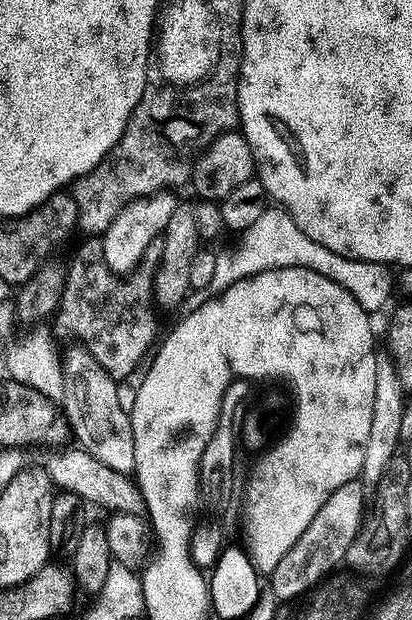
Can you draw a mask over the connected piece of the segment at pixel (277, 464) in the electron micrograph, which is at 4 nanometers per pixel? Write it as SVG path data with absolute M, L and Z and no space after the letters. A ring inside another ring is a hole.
M307 268L264 270L260 274L249 276L228 286L228 290L224 290L219 296L210 297L208 302L204 302L204 306L189 309L185 314L187 316L167 334L166 341L164 341L164 336L161 343L157 345L156 351L149 361L150 368L148 364L145 369L145 376L136 396L136 404L130 412L132 434L136 446L136 462L132 476L137 487L142 491L144 512L148 517L148 524L152 532L162 532L162 536L166 536L166 544L174 544L174 540L170 540L170 536L174 536L174 520L178 520L178 516L188 518L196 457L207 445L208 438L211 437L211 429L214 426L213 419L215 413L218 412L218 402L223 388L228 386L228 382L232 382L232 378L237 373L269 374L290 382L293 394L292 411L296 418L293 431L288 433L286 441L280 442L277 450L271 450L270 456L264 457L266 464L261 464L257 470L258 476L262 476L262 480L256 480L253 483L252 520L262 520L262 528L266 528L266 574L268 574L272 570L276 570L280 558L284 558L284 554L288 554L288 550L292 550L296 538L300 538L300 534L304 534L304 530L308 530L308 522L312 522L312 518L316 518L316 510L320 510L320 506L324 506L328 494L332 494L332 490L340 490L340 486L344 486L344 482L359 479L362 475L364 446L368 446L368 433L372 427L372 401L376 399L376 358L379 355L374 349L374 328L370 325L372 316L371 313L362 309L360 302L356 302L356 298L352 298L352 294L348 294L348 290L344 290L344 286L336 286L336 282L332 282L332 278L328 278L324 274L316 274L316 270ZM286 476L290 476L290 492L286 492L286 496L278 496L278 484L286 484Z

